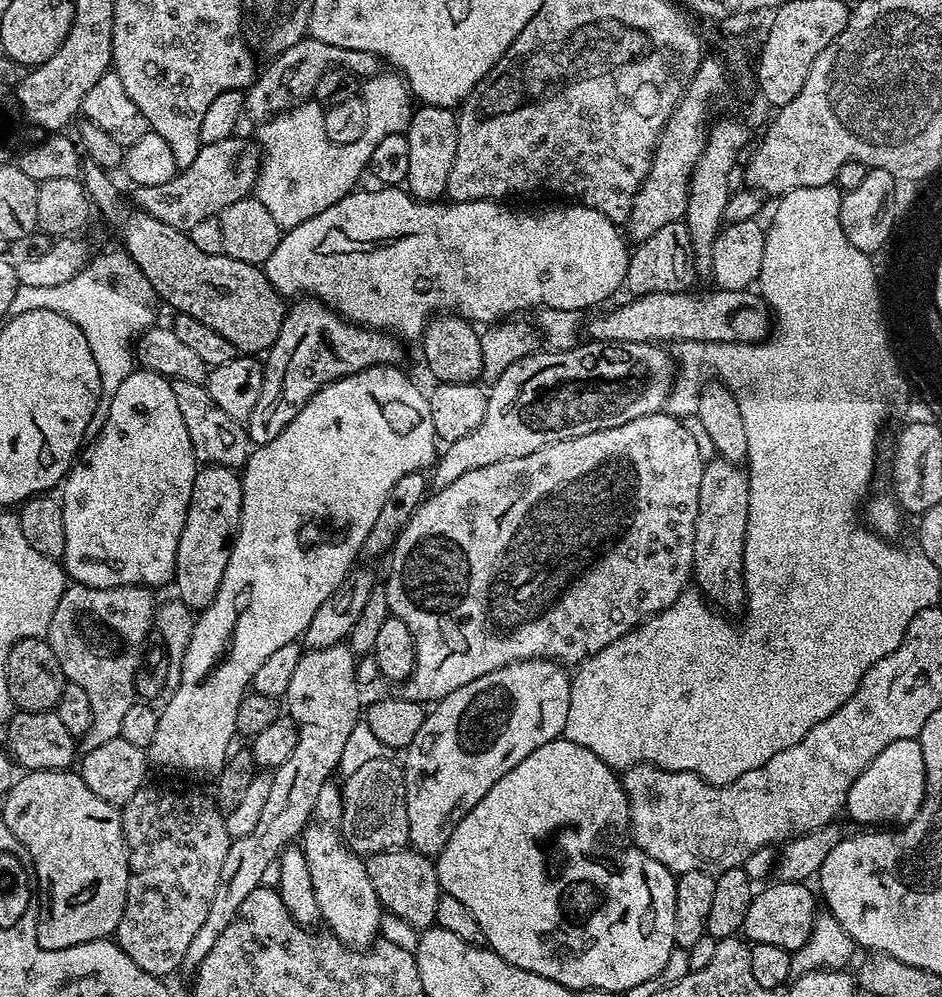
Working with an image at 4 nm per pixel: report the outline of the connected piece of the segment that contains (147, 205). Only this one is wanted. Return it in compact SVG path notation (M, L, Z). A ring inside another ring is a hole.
M237 134L222 138L222 142L201 144L198 158L190 166L177 171L176 176L168 182L156 186L140 186L135 189L135 207L141 212L150 214L166 226L174 226L180 232L189 233L191 228L211 216L219 217L230 202L249 199L256 186L256 175L260 172L262 153L255 139L243 140Z

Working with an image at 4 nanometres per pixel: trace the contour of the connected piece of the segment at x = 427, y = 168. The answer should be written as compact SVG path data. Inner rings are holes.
M429 104L417 107L412 113L412 121L406 133L410 146L410 170L406 188L418 200L436 202L447 193L450 166L454 166L454 150L458 146L457 119L453 109Z

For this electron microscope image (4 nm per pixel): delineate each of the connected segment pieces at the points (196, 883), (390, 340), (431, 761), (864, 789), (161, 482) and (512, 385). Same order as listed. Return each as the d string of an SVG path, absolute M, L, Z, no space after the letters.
M139 788L134 798L123 805L120 821L128 847L128 893L114 939L126 958L130 958L130 962L135 962L141 970L146 970L146 974L168 978L175 968L179 969L194 934L198 934L202 922L206 922L206 913L214 899L230 843L224 818L225 813L217 808L211 795L175 792L172 788Z
M300 298L293 304L296 305L285 311L282 330L278 330L278 338L262 360L262 395L254 405L254 414L250 414L246 422L248 439L256 446L274 442L274 438L294 422L298 410L325 384L379 364L399 365L404 356L397 337L345 320L323 300Z
M547 658L515 660L514 663L502 666L498 670L482 674L482 678L474 678L474 682L466 682L466 686L458 686L458 690L446 694L446 698L437 700L431 705L430 711L422 722L422 730L418 730L418 735L414 737L414 742L410 742L410 746L403 753L404 760L402 759L404 781L406 782L408 844L411 847L423 856L433 858L439 856L446 846L446 842L450 840L454 826L458 826L458 822L462 822L462 818L466 818L466 814L470 814L470 810L474 810L474 806L478 806L478 802L482 802L486 790L490 790L490 786L494 786L494 782L498 782L498 778L502 778L502 774L510 774L510 770L514 770L514 766L518 766L518 762L522 762L522 758L526 758L526 754L534 754L534 750L538 750L538 746L546 746L546 742L563 737L566 710L570 710L570 686L572 685L569 673L566 674L563 671L567 672L557 661Z
M919 739L903 740L894 742L858 774L858 778L848 791L848 803L846 805L846 816L852 820L857 820L860 826L896 826L901 822L907 822L918 814L920 803L924 797L924 759L920 749Z
M134 370L122 382L114 400L110 405L109 418L102 427L100 436L79 453L78 459L68 469L63 481L64 521L66 522L66 550L62 557L62 567L69 581L94 586L95 588L117 588L134 584L137 586L157 586L173 579L176 575L176 555L178 554L178 538L182 538L182 526L186 522L186 510L190 502L190 490L198 471L197 461L192 455L190 434L186 434L186 422L182 422L182 414L178 411L178 401L174 399L172 380L158 373L145 370Z
M643 340L587 343L577 343L569 351L537 350L514 362L514 366L507 368L497 380L491 381L482 426L478 426L474 434L458 438L458 442L447 445L439 453L430 472L431 487L445 488L454 482L454 478L466 474L466 470L490 466L490 462L502 462L506 458L522 458L522 454L534 454L534 450L542 450L542 446L562 442L566 438L578 438L582 434L594 434L594 430L622 426L622 422L634 422L634 418L663 409L678 376L677 365L667 351L660 349L663 347Z

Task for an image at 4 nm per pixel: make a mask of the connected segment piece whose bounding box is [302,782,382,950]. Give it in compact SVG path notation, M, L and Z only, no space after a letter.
M330 782L322 786L318 799L314 801L312 816L302 833L302 847L306 854L306 866L310 866L321 921L327 931L344 944L363 950L377 939L382 905L370 882L370 874L366 874L365 857L353 852L340 835L343 805L344 793L339 783Z

